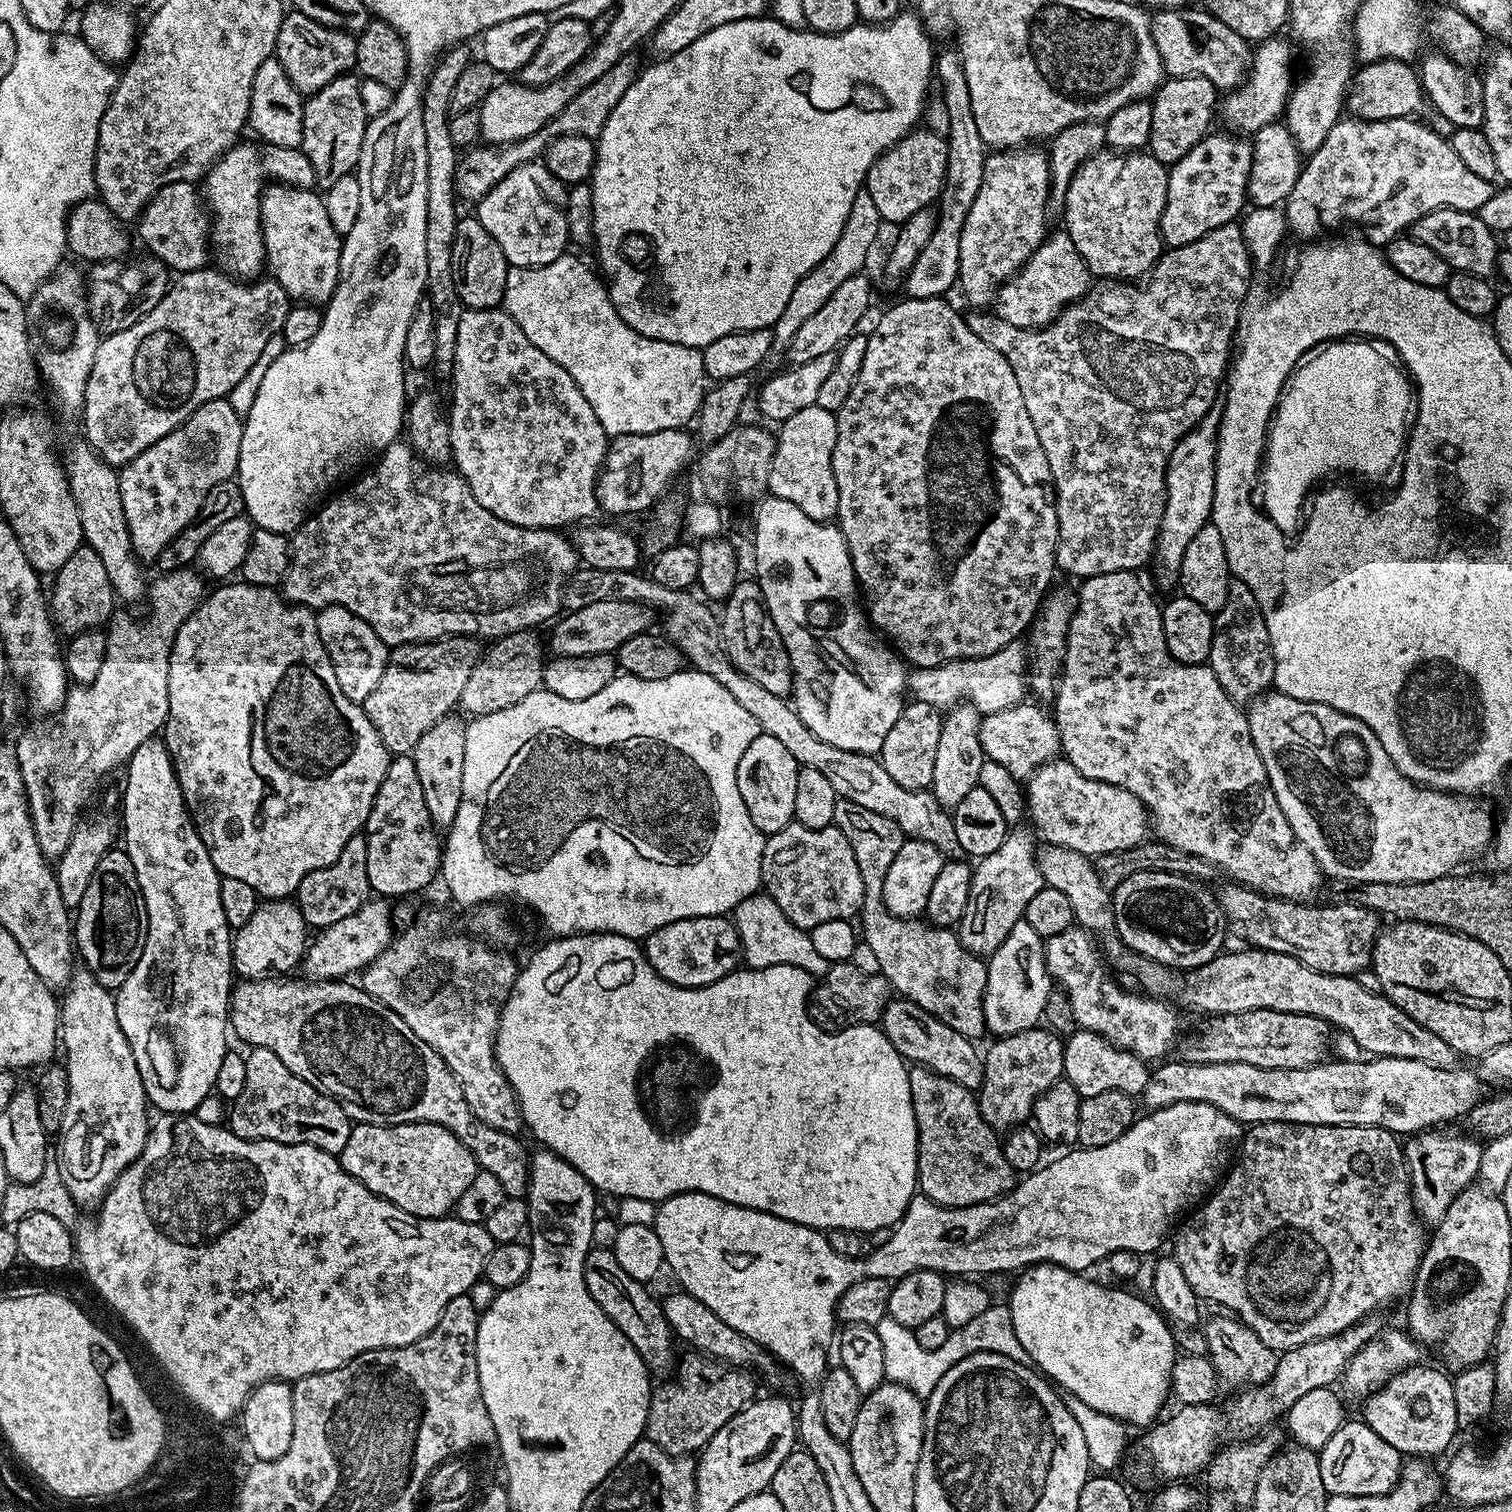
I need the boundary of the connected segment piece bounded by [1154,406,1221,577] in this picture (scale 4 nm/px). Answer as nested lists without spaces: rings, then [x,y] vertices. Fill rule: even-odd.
[[[1213,406],[1196,427],[1188,431],[1168,459],[1164,483],[1164,513],[1160,519],[1160,533],[1156,536],[1155,559],[1166,575],[1175,577],[1180,571],[1182,554],[1194,539],[1194,534],[1209,523],[1214,498],[1216,473],[1216,431],[1220,429],[1221,409]]]

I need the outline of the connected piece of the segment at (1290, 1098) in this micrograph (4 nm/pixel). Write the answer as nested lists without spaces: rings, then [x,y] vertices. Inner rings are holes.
[[[1182,1058],[1161,1063],[1160,1069],[1151,1073],[1148,1085],[1142,1093],[1145,1109],[1165,1108],[1180,1100],[1197,1100],[1212,1104],[1218,1110],[1230,1114],[1241,1126],[1265,1124],[1266,1122],[1290,1122],[1310,1126],[1366,1126],[1385,1128],[1388,1132],[1415,1134],[1444,1126],[1447,1120],[1467,1117],[1481,1103],[1482,1081],[1471,1067],[1435,1068],[1426,1062],[1410,1058],[1375,1058],[1341,1060],[1328,1058],[1309,1068],[1263,1068],[1246,1062],[1218,1062],[1217,1064],[1191,1064]]]

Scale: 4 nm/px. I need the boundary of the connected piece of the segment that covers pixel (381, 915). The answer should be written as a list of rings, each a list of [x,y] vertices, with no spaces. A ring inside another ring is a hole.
[[[369,898],[350,918],[342,918],[342,922],[334,922],[334,926],[323,929],[320,936],[309,943],[302,961],[303,975],[317,980],[339,980],[348,978],[351,972],[359,973],[372,961],[392,945],[394,931],[392,920],[388,917],[389,901],[384,898]]]

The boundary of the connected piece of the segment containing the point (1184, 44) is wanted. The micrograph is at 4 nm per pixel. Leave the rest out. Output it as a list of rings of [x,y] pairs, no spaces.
[[[1195,7],[1183,10],[1160,10],[1152,16],[1152,33],[1158,46],[1158,54],[1164,63],[1164,71],[1169,77],[1201,76],[1206,78],[1217,90],[1235,90],[1248,79],[1248,69],[1252,67],[1253,45],[1234,34],[1226,22],[1222,22],[1211,11],[1196,12]]]

